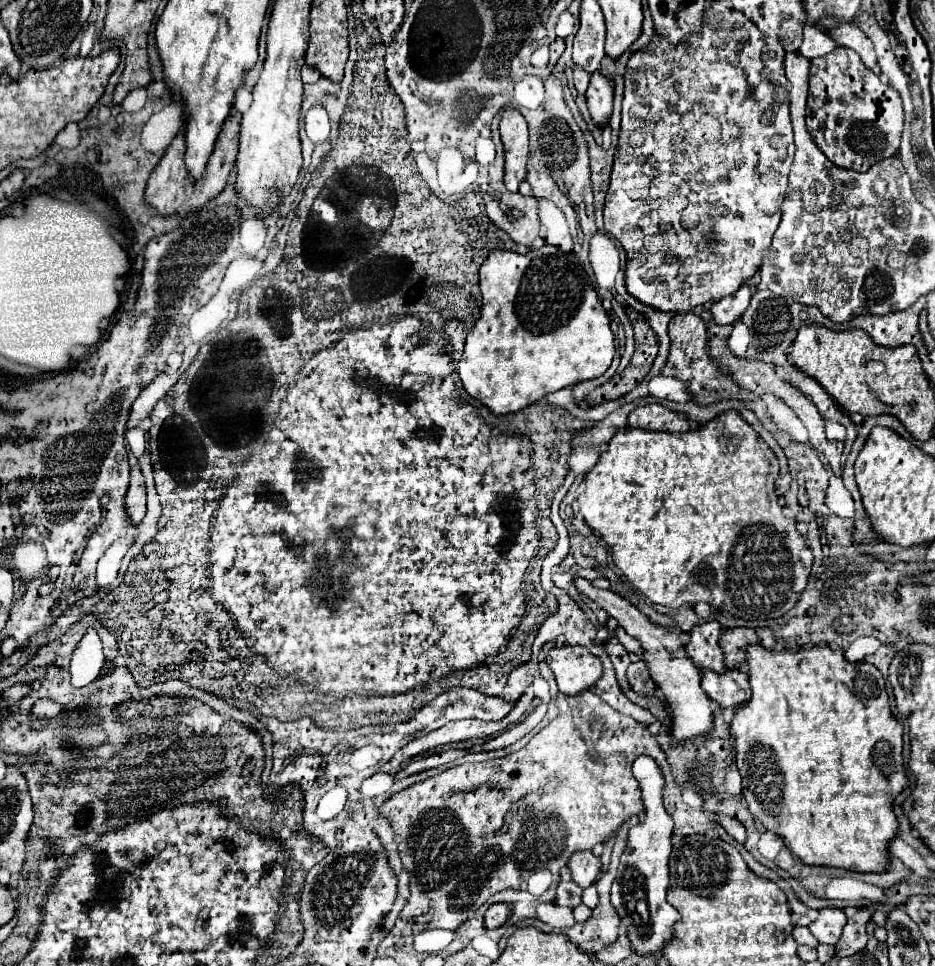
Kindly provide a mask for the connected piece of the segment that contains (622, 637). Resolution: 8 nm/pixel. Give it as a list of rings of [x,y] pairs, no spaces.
[[[618,626],[616,628],[615,636],[634,658],[644,657],[645,651],[643,651],[641,643],[627,634],[622,627]]]

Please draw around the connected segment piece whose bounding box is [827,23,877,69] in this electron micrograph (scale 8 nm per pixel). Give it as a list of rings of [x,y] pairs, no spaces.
[[[839,23],[839,25],[831,27],[831,31],[827,29],[827,33],[829,33],[829,37],[835,37],[837,45],[855,49],[869,69],[873,69],[877,65],[873,43],[869,43],[869,37],[865,37],[865,33],[859,27],[855,27],[853,23]]]

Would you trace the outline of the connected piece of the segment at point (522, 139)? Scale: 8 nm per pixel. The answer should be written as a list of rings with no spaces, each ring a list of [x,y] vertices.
[[[507,107],[501,115],[499,133],[505,149],[505,187],[515,193],[519,183],[525,179],[527,173],[527,155],[529,155],[529,143],[527,143],[527,123],[523,115],[517,109]]]

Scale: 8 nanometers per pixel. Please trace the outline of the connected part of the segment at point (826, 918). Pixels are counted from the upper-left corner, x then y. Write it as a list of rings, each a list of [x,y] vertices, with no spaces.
[[[821,909],[819,917],[809,925],[809,929],[819,939],[819,943],[827,943],[835,947],[843,933],[845,923],[847,917],[841,909]]]

